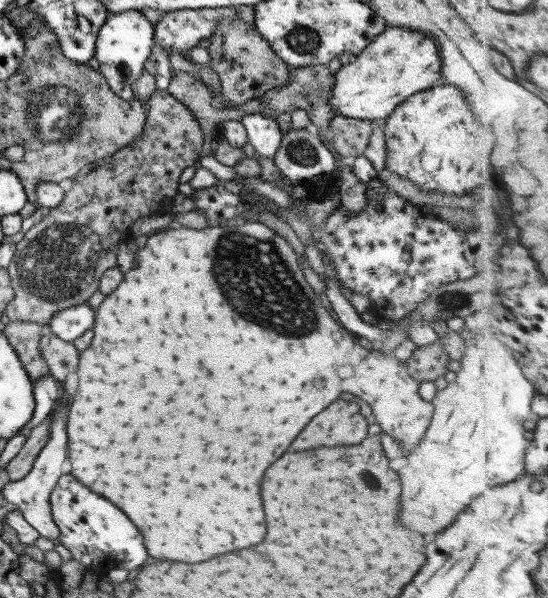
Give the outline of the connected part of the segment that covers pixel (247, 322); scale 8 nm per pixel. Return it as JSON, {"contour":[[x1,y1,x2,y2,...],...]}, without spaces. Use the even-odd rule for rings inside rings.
{"contour":[[239,222,209,226,201,230,181,226,165,228,149,235,145,246,139,248,135,260,137,268,129,270,123,276,119,288,113,290,95,312,95,338,91,346,81,352,77,370,79,384,69,406,67,434,71,474,93,492,117,504,133,520,133,524,139,526,139,532,145,538,145,546,149,548,149,556,193,564,209,560,223,552,259,544,267,532,263,502,259,494,265,470,291,446,291,442,305,428,305,424,309,424,309,420,315,414,325,410,343,392,354,394,363,406,374,411,375,423,382,427,383,433,393,436,404,452,414,450,424,438,430,426,434,406,421,398,418,392,420,383,408,374,405,366,397,360,393,352,385,353,369,347,365,340,337,323,329,310,321,304,320,295,307,283,293,248,284,237,265,224]]}

